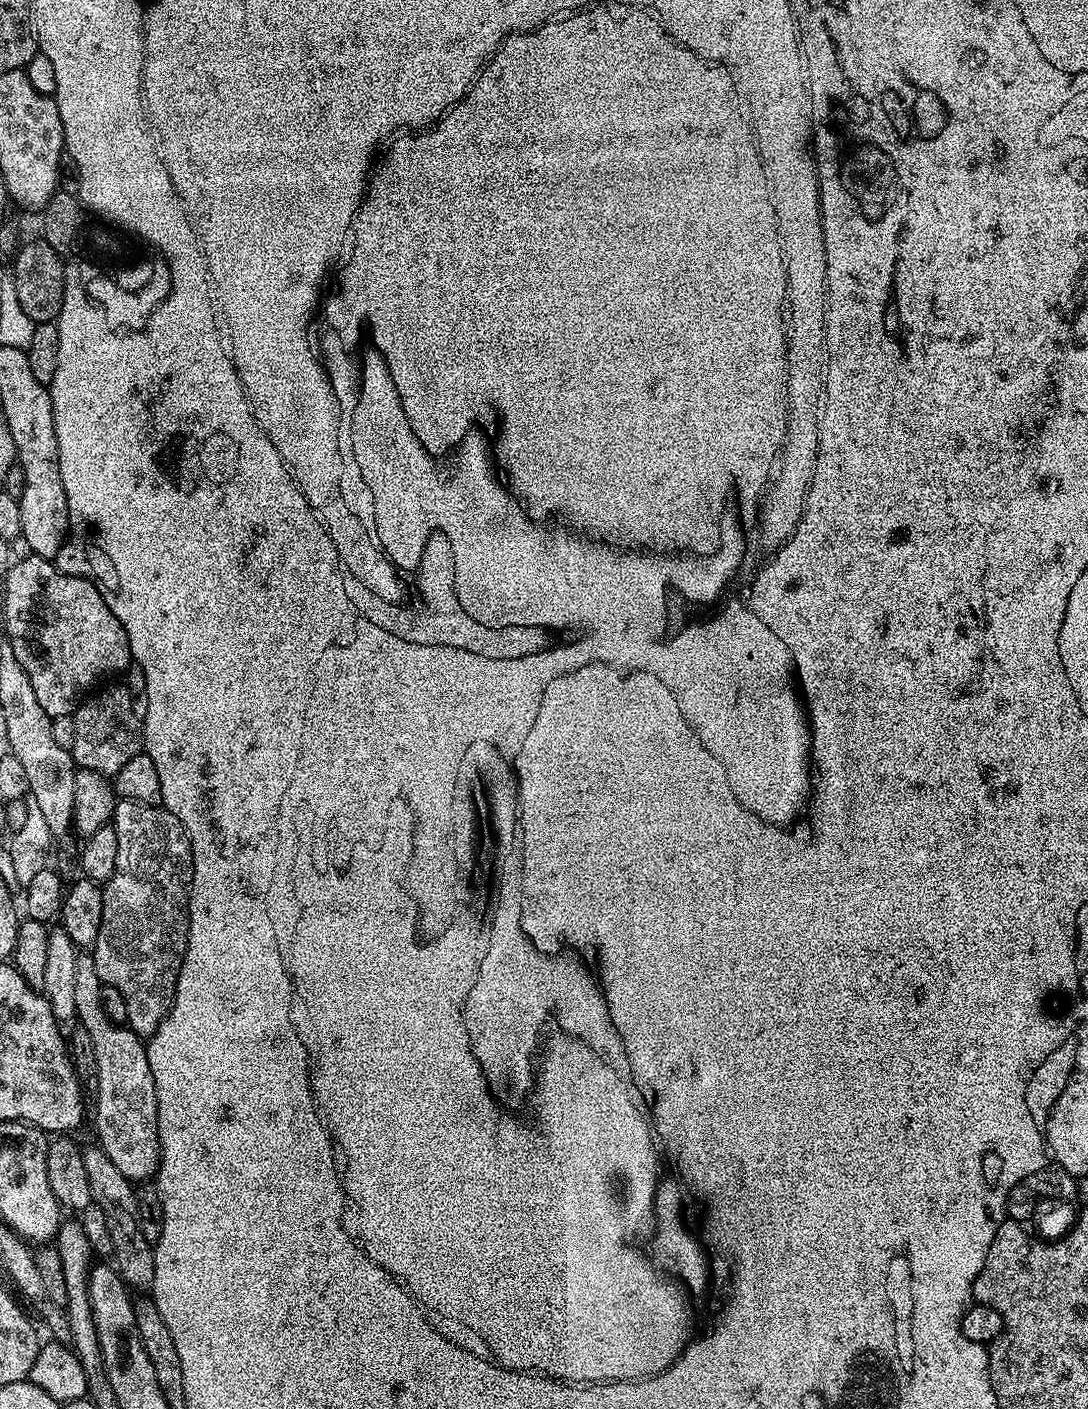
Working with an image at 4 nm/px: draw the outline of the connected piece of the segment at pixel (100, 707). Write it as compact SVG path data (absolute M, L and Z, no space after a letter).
M119 687L93 691L72 713L74 746L70 751L77 769L94 770L112 778L142 751L142 716L138 708L136 712L137 701L127 687Z

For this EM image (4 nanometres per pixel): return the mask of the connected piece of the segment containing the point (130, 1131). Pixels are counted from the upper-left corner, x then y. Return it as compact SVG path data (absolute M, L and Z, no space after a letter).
M90 954L77 955L77 966L74 981L75 1019L90 1032L94 1044L94 1059L97 1062L96 1085L96 1136L98 1146L114 1162L115 1168L133 1182L148 1182L155 1177L160 1168L160 1139L158 1138L158 1102L154 1094L154 1078L150 1074L148 1049L141 1037L133 1034L132 1029L124 1024L113 1024L108 1017L106 1006L102 1006L102 990L94 958Z

